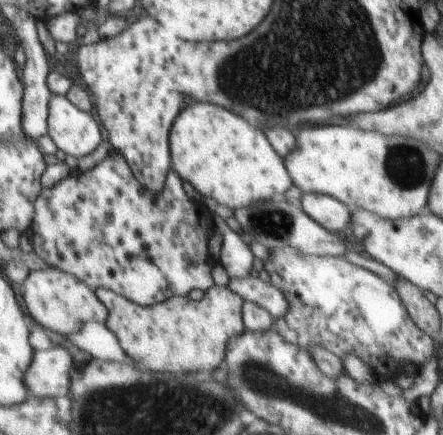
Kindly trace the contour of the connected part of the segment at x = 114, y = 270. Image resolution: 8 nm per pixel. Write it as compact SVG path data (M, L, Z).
M113 152L113 154L107 155L93 169L85 172L80 170L69 171L68 176L61 182L58 182L51 188L42 189L34 202L34 207L33 218L28 230L28 237L32 243L33 250L47 262L49 267L75 275L94 292L99 287L106 288L121 296L125 296L131 303L138 304L141 307L148 307L174 296L187 296L194 288L205 292L214 285L212 268L207 264L209 262L208 240L215 229L213 217L205 206L200 206L187 197L180 176L172 168L167 173L167 184L162 188L162 191L160 193L152 193L136 179L136 176L133 176L125 157L121 153L115 154Z

